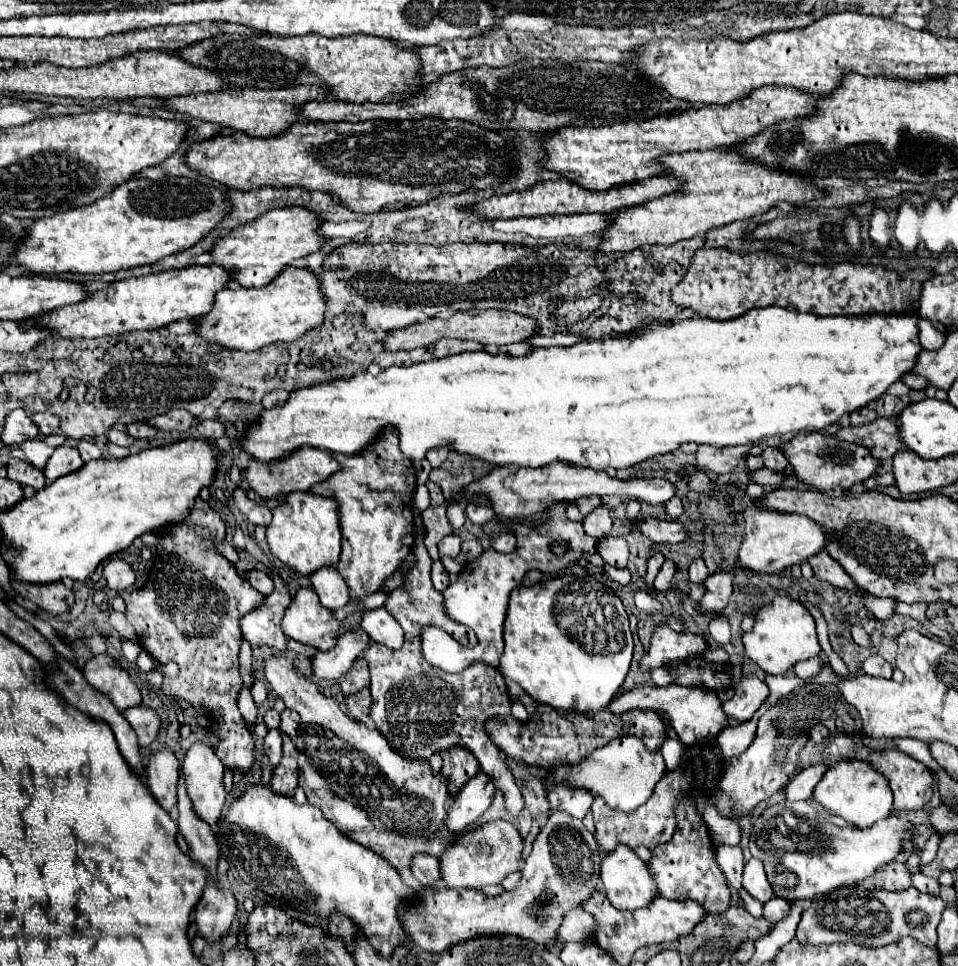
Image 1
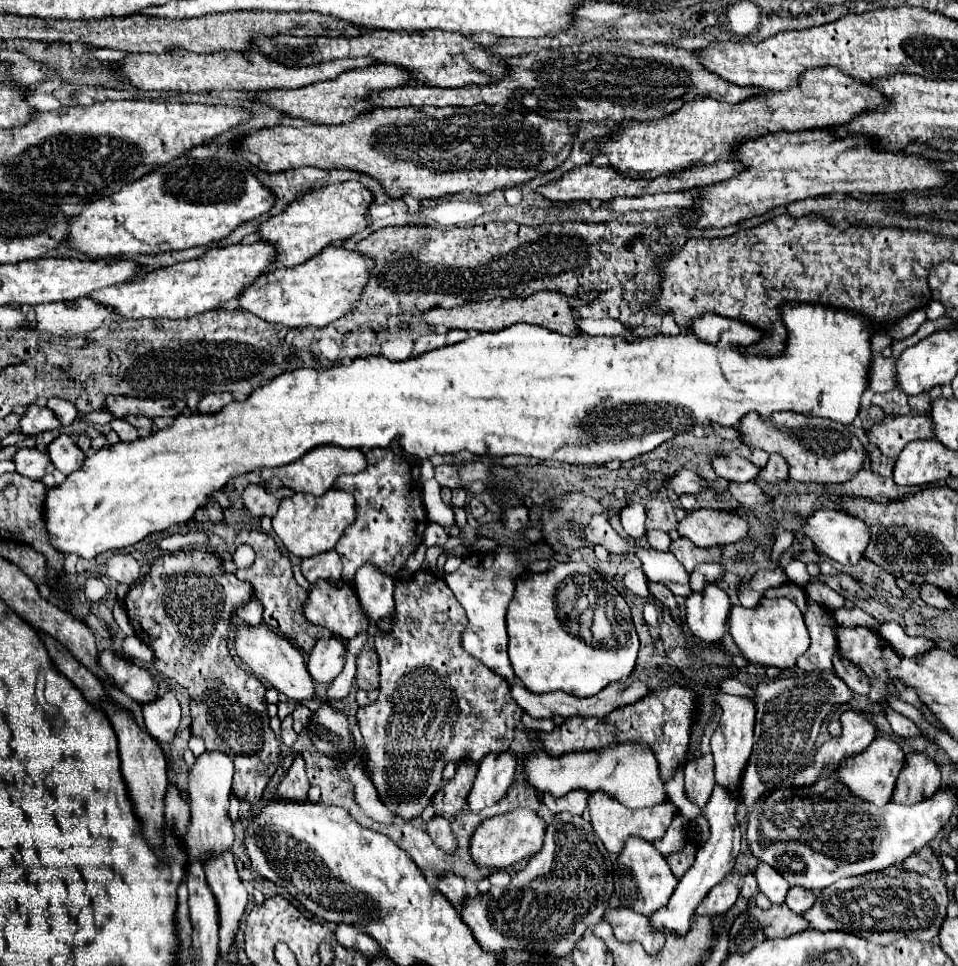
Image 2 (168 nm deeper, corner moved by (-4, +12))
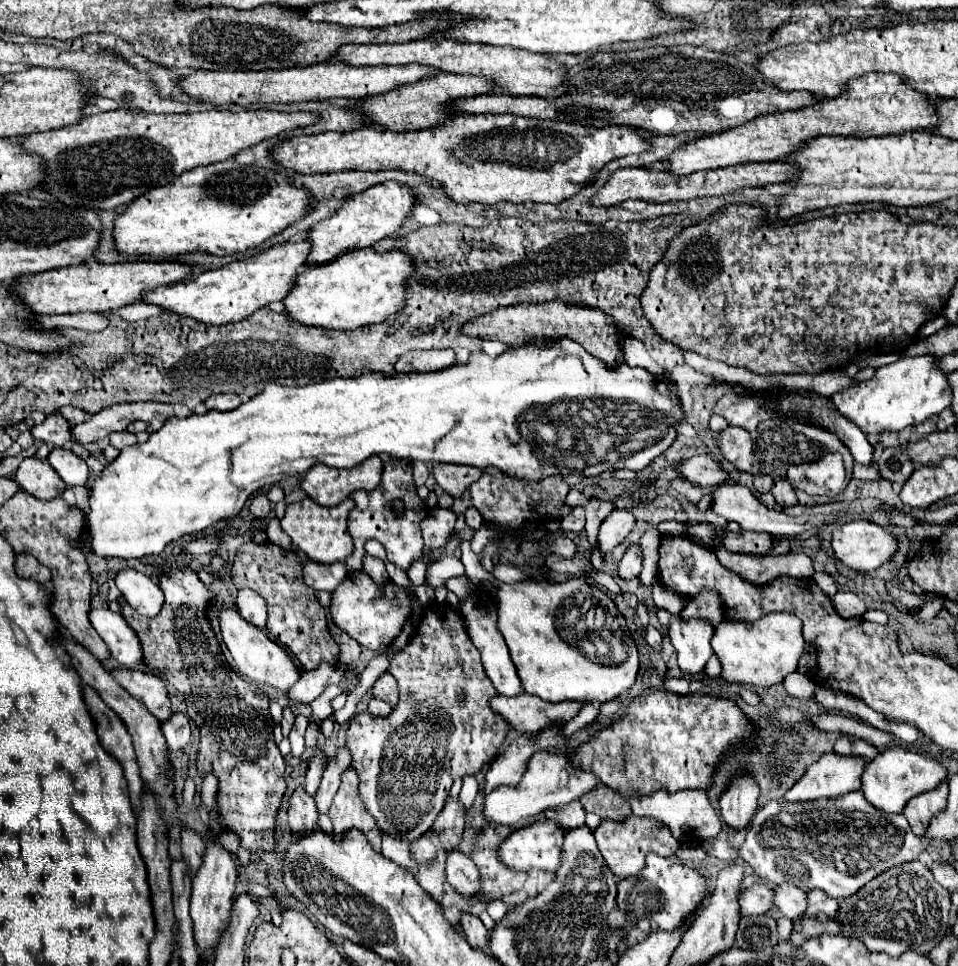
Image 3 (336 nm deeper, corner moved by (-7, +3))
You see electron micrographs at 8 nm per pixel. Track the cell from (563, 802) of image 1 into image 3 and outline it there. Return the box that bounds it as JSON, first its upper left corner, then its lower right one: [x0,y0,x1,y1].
[544,802,586,830]

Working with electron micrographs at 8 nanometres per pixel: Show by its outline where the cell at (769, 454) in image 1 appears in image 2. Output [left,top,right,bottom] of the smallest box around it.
[759,455,789,485]

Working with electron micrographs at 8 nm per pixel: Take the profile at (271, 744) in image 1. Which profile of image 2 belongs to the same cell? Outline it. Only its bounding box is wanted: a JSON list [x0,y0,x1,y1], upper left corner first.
[281,715,297,747]

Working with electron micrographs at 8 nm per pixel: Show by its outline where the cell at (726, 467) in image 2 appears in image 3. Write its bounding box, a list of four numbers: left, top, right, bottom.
[678,454,730,488]

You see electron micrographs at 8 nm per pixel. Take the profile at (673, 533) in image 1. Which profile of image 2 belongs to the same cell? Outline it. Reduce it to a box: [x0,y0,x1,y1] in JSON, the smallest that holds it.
[677,509,749,547]

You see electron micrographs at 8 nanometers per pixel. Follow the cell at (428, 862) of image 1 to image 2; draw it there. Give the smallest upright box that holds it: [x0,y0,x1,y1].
[437,873,467,911]

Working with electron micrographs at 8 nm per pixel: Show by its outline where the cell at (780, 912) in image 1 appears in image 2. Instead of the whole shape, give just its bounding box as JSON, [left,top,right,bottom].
[785,887,815,915]

